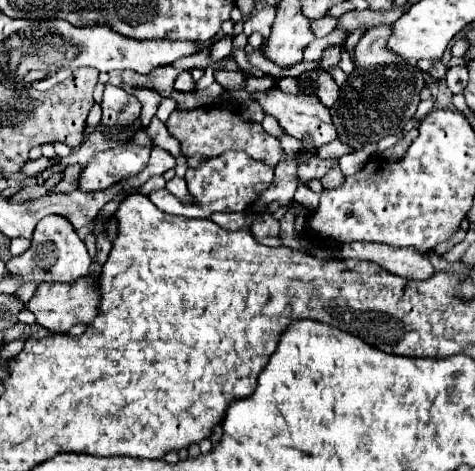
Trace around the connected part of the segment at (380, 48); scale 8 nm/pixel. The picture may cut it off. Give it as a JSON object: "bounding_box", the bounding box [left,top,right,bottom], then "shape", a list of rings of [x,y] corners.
{"bounding_box":[354,24,398,68],"shape":[[[380,24],[370,28],[356,44],[354,64],[358,68],[374,68],[392,62],[398,54],[388,48],[388,38],[392,36],[392,24]]]}

